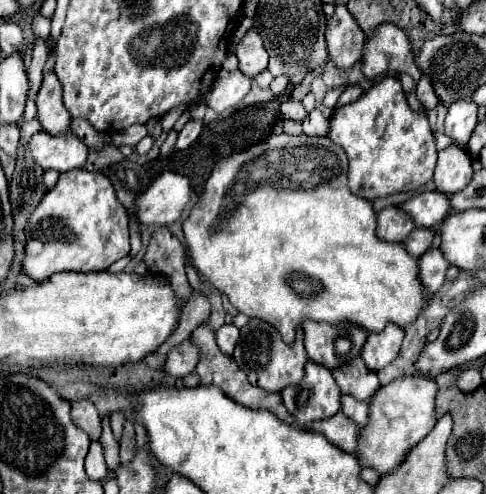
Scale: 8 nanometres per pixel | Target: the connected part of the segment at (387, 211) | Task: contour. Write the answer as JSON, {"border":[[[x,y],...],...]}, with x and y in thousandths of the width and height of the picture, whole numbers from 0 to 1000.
{"border":[[[798,417],[778,433],[778,482],[798,490],[831,490],[840,474],[856,462],[844,433],[823,417]]]}

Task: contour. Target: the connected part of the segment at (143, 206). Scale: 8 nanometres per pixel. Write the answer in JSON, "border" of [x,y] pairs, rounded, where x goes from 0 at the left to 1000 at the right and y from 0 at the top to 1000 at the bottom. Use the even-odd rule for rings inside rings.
{"border":[[[337,348],[280,405],[280,437],[292,453],[350,457],[370,445],[391,393],[395,377],[383,356]]]}

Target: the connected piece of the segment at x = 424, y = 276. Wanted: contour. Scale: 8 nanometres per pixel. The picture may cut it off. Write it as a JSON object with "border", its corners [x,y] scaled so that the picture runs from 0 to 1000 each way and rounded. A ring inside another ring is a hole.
{"border":[[[889,502],[860,526],[860,534],[864,534],[868,575],[877,579],[881,595],[897,595],[914,575],[918,547],[926,543],[922,526],[914,522],[914,510],[901,506],[901,502]]]}

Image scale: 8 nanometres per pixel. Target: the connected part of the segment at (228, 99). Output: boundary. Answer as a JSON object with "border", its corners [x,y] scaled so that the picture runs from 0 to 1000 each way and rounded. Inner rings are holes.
{"border":[[[453,142],[440,158],[432,186],[420,194],[420,206],[440,227],[461,227],[498,206],[510,182],[514,182],[514,158],[506,158],[494,142],[481,146]]]}

